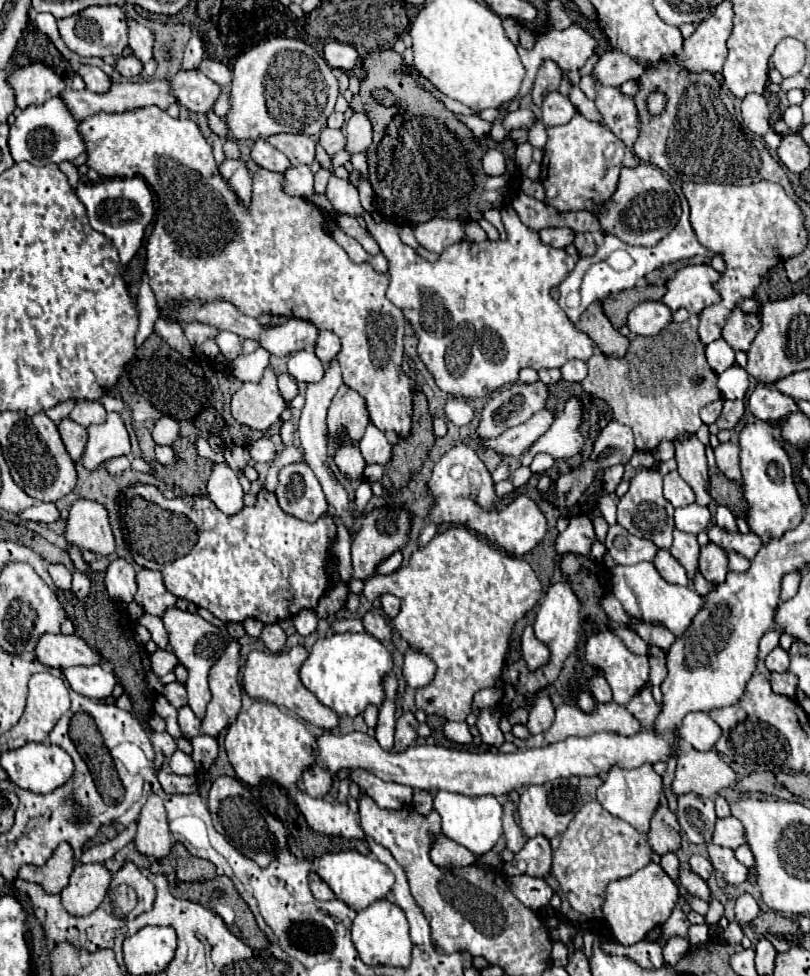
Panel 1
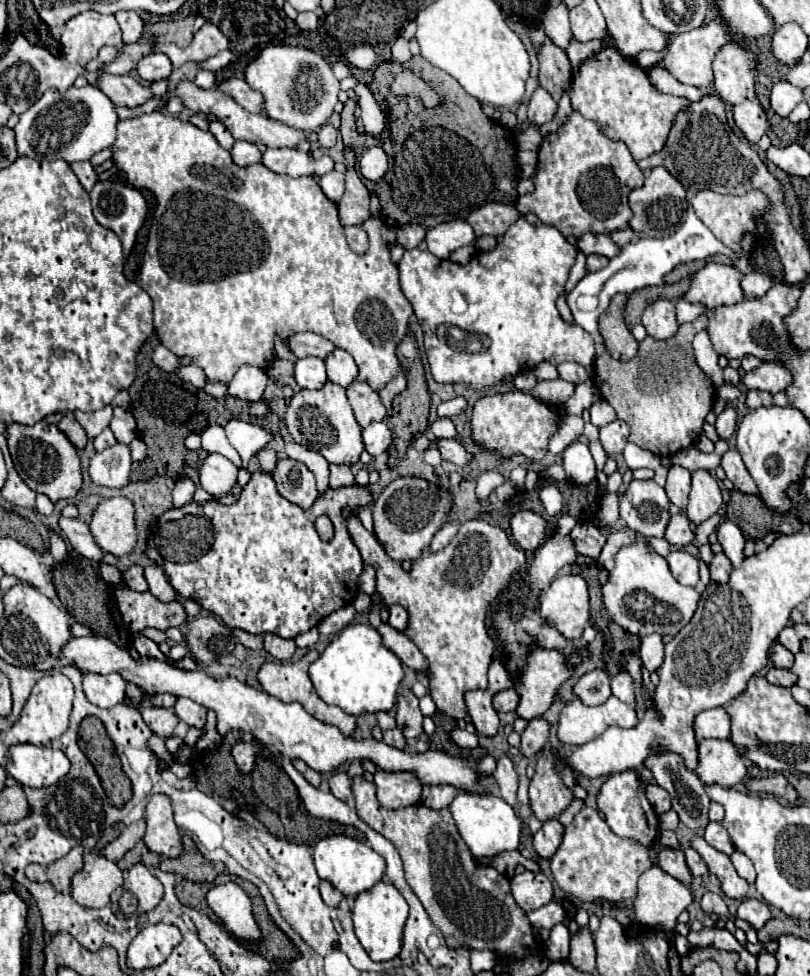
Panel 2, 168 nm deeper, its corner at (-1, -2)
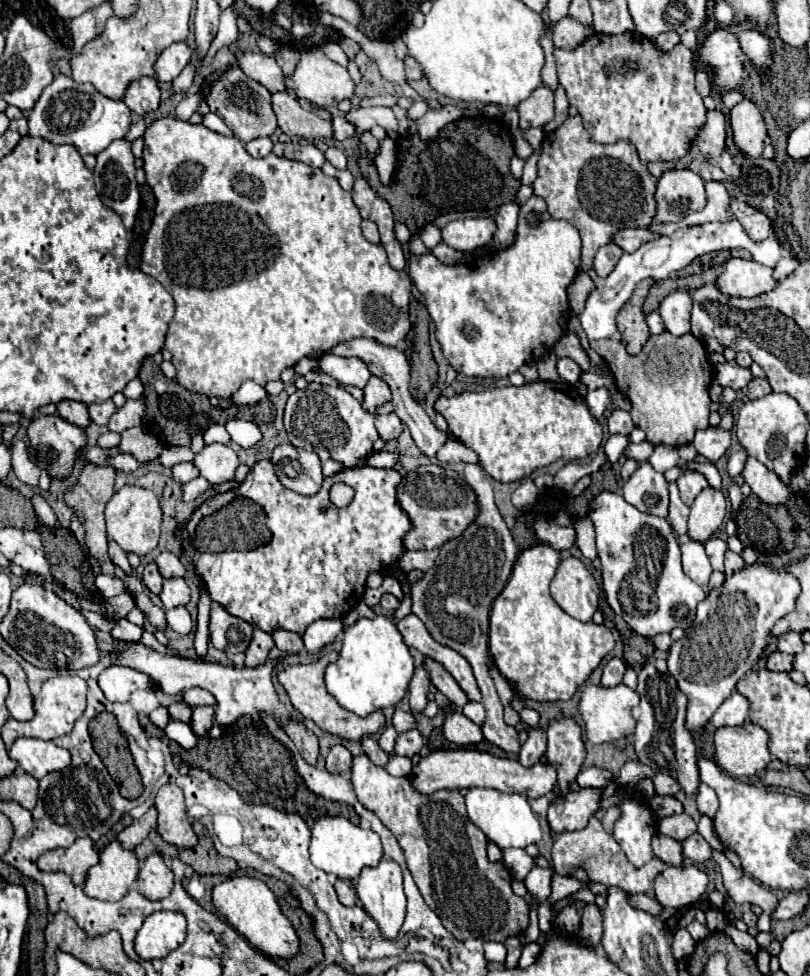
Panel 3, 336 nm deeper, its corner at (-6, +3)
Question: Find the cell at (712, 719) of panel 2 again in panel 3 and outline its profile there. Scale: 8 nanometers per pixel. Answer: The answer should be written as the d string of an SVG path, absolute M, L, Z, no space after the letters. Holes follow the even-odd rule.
M732 693L712 715L710 725L718 727L738 727L746 721L748 717L748 701L740 693Z

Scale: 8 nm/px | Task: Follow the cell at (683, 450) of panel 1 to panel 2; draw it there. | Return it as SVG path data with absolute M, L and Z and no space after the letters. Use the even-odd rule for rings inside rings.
M707 470L693 472L693 486L687 504L687 516L693 524L701 524L711 518L723 506L717 480Z

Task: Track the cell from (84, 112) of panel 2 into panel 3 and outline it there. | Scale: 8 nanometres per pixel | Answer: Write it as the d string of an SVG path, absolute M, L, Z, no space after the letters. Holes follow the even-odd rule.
M58 73L42 91L28 117L28 135L42 137L54 145L74 145L80 155L96 155L112 141L122 139L130 129L130 109L124 101L104 97L88 83L76 83L72 77Z

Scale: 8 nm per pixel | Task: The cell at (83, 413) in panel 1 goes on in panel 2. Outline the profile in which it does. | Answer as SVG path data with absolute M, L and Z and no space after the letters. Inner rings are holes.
M105 406L101 410L95 410L95 412L81 412L81 410L75 410L75 418L77 422L85 428L87 436L89 438L95 438L103 428L109 426L109 420L111 420L111 406Z

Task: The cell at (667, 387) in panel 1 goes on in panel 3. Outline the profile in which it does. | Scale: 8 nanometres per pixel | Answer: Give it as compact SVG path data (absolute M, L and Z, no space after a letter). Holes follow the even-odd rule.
M668 331L654 335L638 355L628 355L624 345L612 339L590 341L590 349L606 361L618 391L630 399L634 425L646 433L648 443L680 447L692 443L696 429L708 427L708 385L714 379L714 365L708 359L704 343L692 333L682 337L672 337Z

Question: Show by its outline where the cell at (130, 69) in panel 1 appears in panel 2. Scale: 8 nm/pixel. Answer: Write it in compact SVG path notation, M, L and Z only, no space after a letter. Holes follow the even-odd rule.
M153 52L151 56L143 58L137 66L137 74L139 78L147 80L147 82L155 82L155 80L165 80L169 78L173 72L173 66L171 66L171 60L167 54L163 52Z

